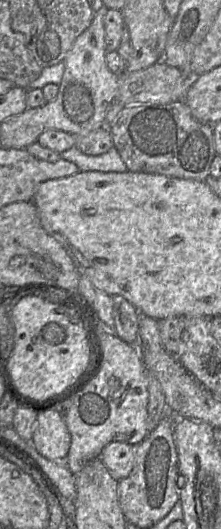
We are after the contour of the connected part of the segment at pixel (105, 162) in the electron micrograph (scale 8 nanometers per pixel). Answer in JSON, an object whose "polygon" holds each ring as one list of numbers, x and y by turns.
{"polygon":[[76,146,60,154,61,158,77,165,82,172,126,172,127,167,115,146,101,155,86,155]]}

